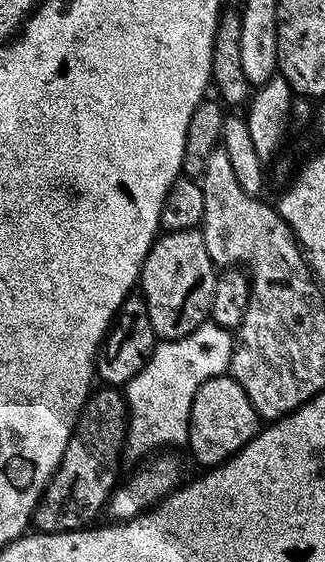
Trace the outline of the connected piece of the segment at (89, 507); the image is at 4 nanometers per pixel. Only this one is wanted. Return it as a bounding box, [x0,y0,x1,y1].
[33,388,127,534]

